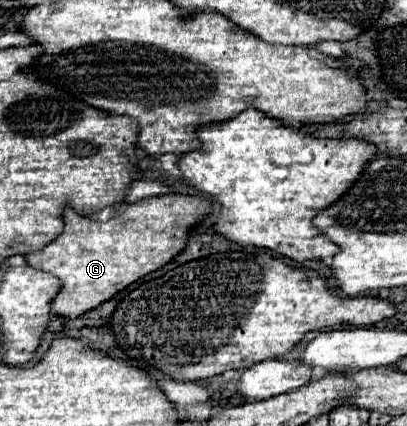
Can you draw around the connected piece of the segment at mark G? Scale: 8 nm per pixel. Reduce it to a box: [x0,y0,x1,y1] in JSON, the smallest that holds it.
[26,195,212,319]

